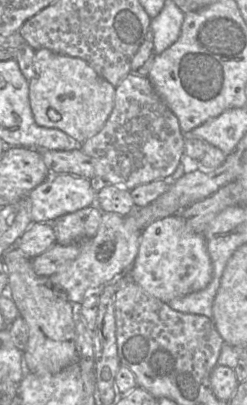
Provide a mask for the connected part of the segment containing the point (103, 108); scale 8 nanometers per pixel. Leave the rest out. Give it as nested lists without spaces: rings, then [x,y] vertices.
[[[49,49],[35,50],[33,66],[35,76],[29,81],[29,103],[37,125],[57,128],[80,144],[103,128],[114,107],[115,86],[100,77],[83,59],[57,54]]]

